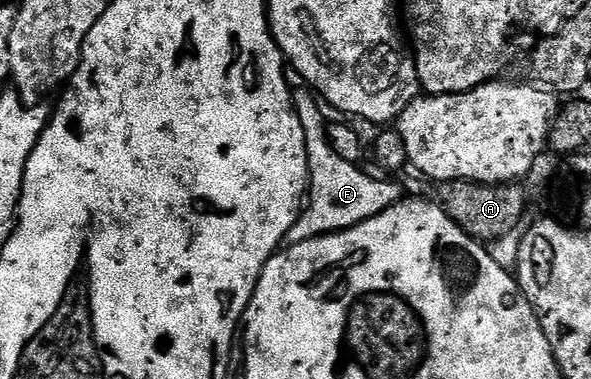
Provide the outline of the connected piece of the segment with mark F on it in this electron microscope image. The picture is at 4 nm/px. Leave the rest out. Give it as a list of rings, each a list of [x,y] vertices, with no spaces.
[[[309,88],[293,90],[294,110],[300,119],[300,127],[304,127],[306,154],[308,155],[308,196],[304,201],[302,214],[296,219],[292,231],[288,231],[285,239],[287,246],[299,245],[308,239],[323,237],[329,233],[339,233],[345,229],[356,227],[392,207],[403,200],[404,193],[397,185],[397,180],[373,177],[365,173],[362,167],[348,163],[348,159],[340,159],[336,151],[332,151],[330,140],[326,134],[328,120],[322,114],[323,106],[319,98]]]

